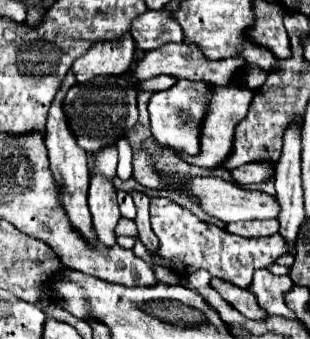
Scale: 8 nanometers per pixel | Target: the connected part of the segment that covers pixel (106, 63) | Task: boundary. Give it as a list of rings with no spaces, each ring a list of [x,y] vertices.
[[[129,34],[117,42],[97,44],[87,50],[85,56],[77,58],[71,66],[79,84],[91,80],[97,74],[125,74],[133,62],[135,44]]]

